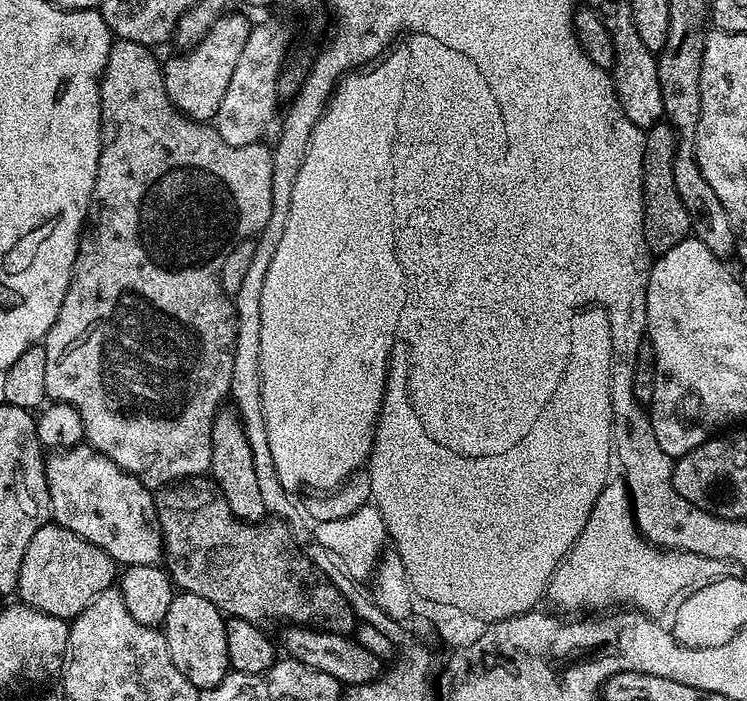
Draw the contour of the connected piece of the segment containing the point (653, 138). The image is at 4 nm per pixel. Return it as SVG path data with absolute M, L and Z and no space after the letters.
M661 122L647 129L644 137L644 233L648 251L652 254L678 246L678 242L689 239L692 232L692 219L686 206L682 206L675 182L674 158L678 132L673 125L672 128L668 122Z

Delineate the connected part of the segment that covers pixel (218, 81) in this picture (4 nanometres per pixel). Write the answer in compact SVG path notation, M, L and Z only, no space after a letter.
M237 14L221 16L214 26L194 47L181 51L180 56L172 56L162 64L166 94L172 105L189 116L191 120L208 122L222 106L222 98L226 94L226 86L230 86L230 77L234 74L234 66L238 66L238 57L246 46L246 38L250 38L253 21Z

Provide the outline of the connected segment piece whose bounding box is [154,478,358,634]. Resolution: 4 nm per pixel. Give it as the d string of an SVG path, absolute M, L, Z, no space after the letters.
M210 478L177 482L157 491L154 499L164 545L162 560L173 585L180 592L198 594L198 598L206 598L206 602L213 604L225 617L249 620L251 624L263 625L264 620L288 620L284 622L292 626L319 628L321 632L348 634L355 629L358 617L352 613L351 602L342 593L331 592L331 582L300 553L291 530L280 521L283 519L240 520L230 506L226 506L226 498L222 498Z

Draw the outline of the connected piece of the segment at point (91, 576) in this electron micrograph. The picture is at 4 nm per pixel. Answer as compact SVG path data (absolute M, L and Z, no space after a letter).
M49 522L30 540L29 549L23 555L16 592L28 607L52 617L73 620L113 585L116 571L118 568L115 561L100 547L86 542L80 535L66 530L58 523Z

